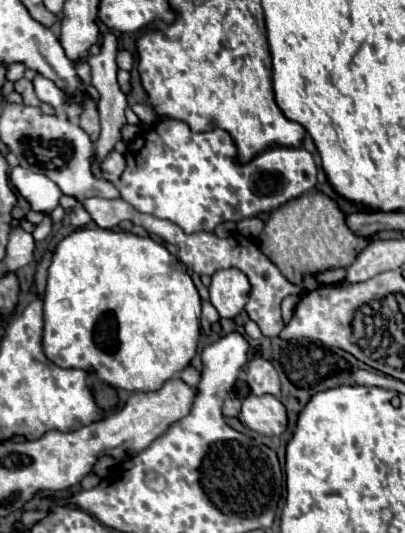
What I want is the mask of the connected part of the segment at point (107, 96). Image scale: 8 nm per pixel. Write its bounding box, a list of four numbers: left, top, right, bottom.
[89,33,127,163]

